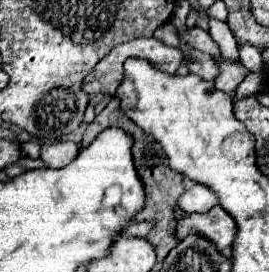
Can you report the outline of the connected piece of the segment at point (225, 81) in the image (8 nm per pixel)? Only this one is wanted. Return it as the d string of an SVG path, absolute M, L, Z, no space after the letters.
M220 58L218 62L220 62L220 76L216 78L214 84L218 90L236 98L236 88L244 80L244 72L248 72L248 70L244 66L238 66L238 64L228 64L224 58Z

